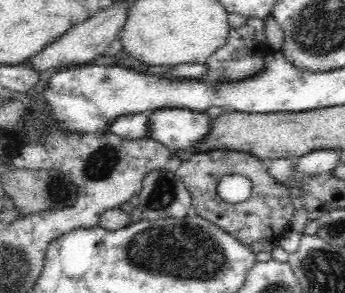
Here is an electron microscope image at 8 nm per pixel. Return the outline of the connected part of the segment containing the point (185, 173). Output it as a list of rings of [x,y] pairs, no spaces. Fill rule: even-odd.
[[[217,149],[195,153],[188,159],[182,159],[176,175],[183,181],[192,197],[192,213],[209,220],[218,228],[232,234],[245,246],[267,239],[278,239],[292,229],[293,204],[289,187],[277,184],[268,173],[268,161],[261,160],[248,152],[232,149]],[[240,174],[252,182],[251,194],[247,200],[235,204],[227,203],[217,194],[219,181],[223,176]]]

